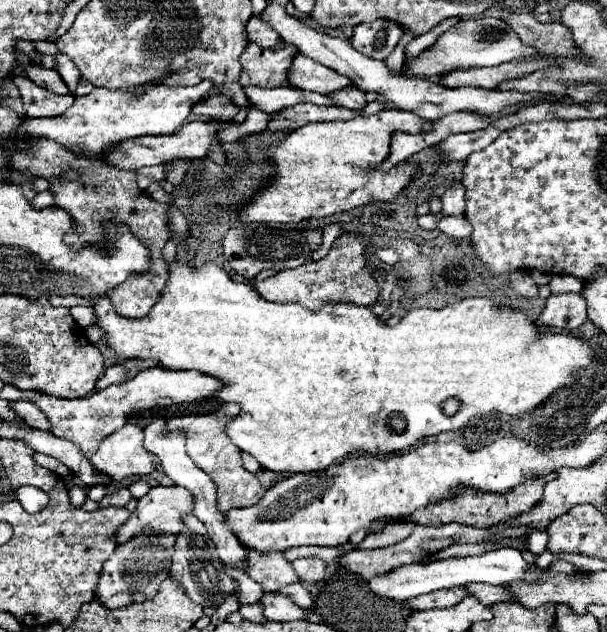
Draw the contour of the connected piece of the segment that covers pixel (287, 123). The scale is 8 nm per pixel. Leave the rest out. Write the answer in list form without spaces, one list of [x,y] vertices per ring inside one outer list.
[[[378,101],[368,103],[364,110],[350,110],[340,106],[316,106],[316,104],[298,104],[292,108],[284,108],[278,116],[274,116],[268,124],[268,130],[296,130],[312,120],[350,120],[354,116],[370,116],[384,107]]]

